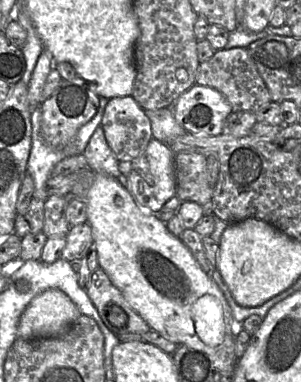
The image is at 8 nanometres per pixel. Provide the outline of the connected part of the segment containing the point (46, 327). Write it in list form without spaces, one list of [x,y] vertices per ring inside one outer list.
[[[47,289],[35,296],[22,313],[17,338],[26,340],[60,336],[81,315],[63,291]]]

